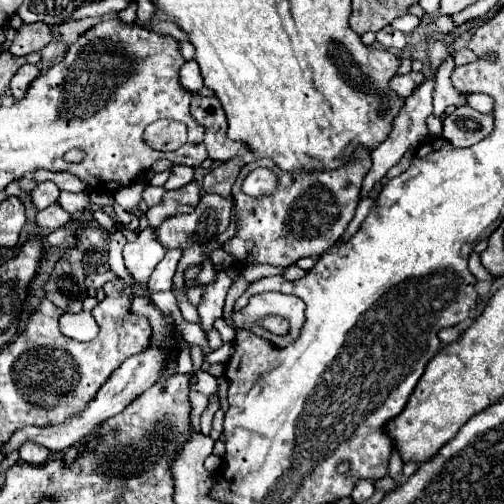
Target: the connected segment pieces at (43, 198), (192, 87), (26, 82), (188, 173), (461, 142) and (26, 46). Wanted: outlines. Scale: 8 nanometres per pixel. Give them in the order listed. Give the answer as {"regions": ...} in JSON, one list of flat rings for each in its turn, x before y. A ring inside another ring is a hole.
{"regions":[[[40,182,40,184,30,192,32,204,34,204,36,210,42,210,42,208,54,204,54,202,58,200,58,194,60,194,60,190,58,190,58,186,56,186,54,182]],[[194,60,184,62,178,74,180,74,180,82,182,82,182,86,186,86,190,92,198,92,200,88,204,88,204,84,202,84,202,76,200,76,200,70,198,70,198,64,196,64]],[[26,64,16,72,16,76,10,82,10,90,12,90,14,100,22,100,26,96,30,84,36,80,38,74,40,74,40,70,34,64]],[[174,166,170,178,164,184,164,190,182,188,182,186,186,186,186,184,192,182,192,176,194,176,194,170,192,168,188,168,188,166]],[[470,106,456,108,450,116,444,118,444,132,442,136,458,148,472,146,480,140,484,140,494,128,492,114,476,112]],[[26,24,16,32,8,52,14,56,26,56,30,52,40,52,52,40,52,32,48,24]]]}

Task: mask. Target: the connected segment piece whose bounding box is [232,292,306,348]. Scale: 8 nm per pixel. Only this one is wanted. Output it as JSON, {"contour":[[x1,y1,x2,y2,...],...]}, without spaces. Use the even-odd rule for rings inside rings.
{"contour":[[265,292,253,296,242,311,234,312,232,321,236,330,250,330,255,334,260,334,262,338,274,342,274,346,286,348,300,334,300,328,304,324,304,310,306,310,304,302,296,296,286,296,282,292],[272,314,282,316,290,322,290,332,286,336,274,336,270,332,262,332,266,330,257,323,261,323,264,316,272,316]]}

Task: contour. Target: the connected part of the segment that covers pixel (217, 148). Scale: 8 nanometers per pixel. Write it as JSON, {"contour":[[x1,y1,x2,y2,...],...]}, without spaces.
{"contour":[[194,94,192,102,190,102,190,112,192,112,194,120,198,120,198,124,202,124,202,128,206,130,204,144,206,144,208,156,214,162,226,162,244,148,240,142,228,140,228,136,226,136,228,120,226,120,222,106,218,104,218,100,214,96,204,98,204,96]]}

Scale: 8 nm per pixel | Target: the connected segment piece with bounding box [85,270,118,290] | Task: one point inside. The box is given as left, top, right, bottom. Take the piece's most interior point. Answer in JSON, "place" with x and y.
{"place":[96,281]}

